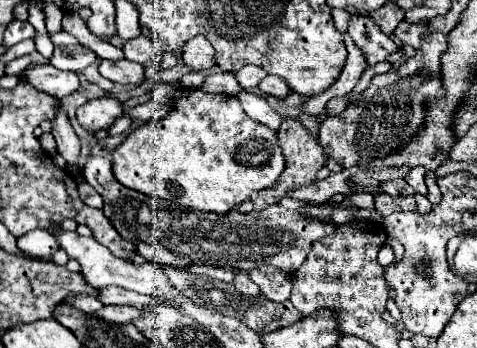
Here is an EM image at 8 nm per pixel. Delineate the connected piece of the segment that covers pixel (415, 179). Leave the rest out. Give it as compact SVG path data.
M416 166L416 168L412 168L410 172L408 172L408 184L416 190L416 192L420 192L420 194L428 194L428 190L426 190L426 182L424 182L424 174L426 174L426 170L424 170L424 166Z

